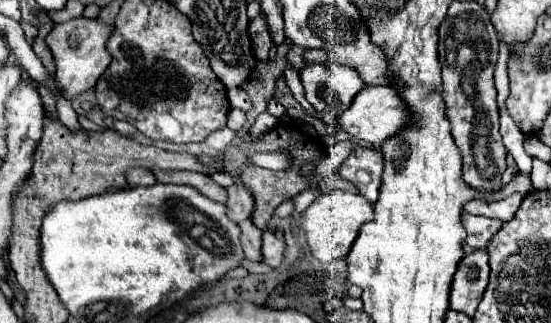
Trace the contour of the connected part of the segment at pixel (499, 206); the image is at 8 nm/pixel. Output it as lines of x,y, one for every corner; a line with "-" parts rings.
512,194
506,200
498,200
498,202
484,202
484,200
472,200
464,206
464,212
468,214
480,214
480,216
488,216
488,218
496,218
496,220
512,220
516,210
520,208
524,196
522,194

